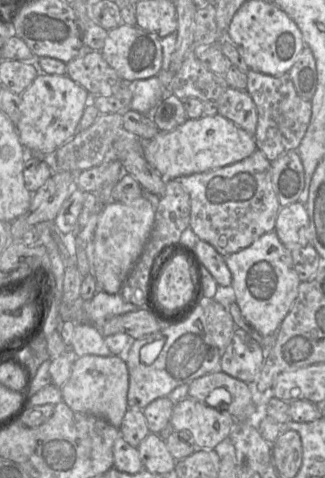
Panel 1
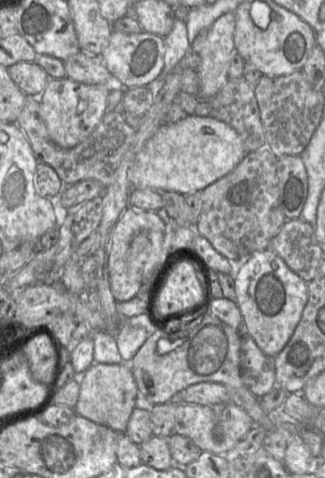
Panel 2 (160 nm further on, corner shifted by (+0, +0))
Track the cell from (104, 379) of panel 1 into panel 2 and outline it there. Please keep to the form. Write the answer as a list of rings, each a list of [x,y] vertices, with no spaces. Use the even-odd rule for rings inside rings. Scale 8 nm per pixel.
[[[93,363],[79,377],[79,384],[79,397],[74,407],[76,415],[107,426],[117,433],[126,433],[134,408],[143,404],[131,369],[121,364]]]

